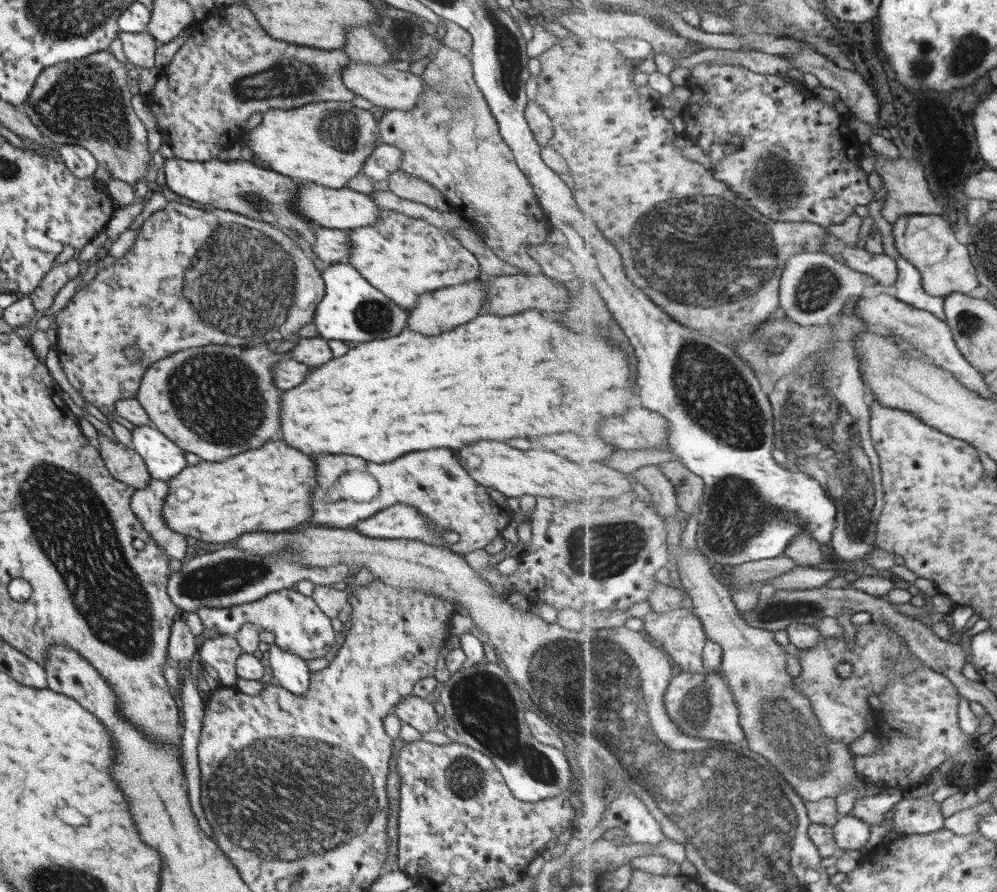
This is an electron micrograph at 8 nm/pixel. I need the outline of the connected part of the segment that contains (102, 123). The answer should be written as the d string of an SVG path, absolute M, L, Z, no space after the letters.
M107 49L74 61L62 62L41 70L20 109L51 143L86 148L97 164L109 172L109 178L125 181L134 188L135 182L140 178L145 182L147 166L152 161L147 151L145 126L137 119L129 103L132 94L125 83L126 76L125 63L117 60Z

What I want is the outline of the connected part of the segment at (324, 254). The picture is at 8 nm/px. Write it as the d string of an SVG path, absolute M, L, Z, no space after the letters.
M319 227L314 230L313 237L311 252L325 265L348 260L349 246L345 231Z

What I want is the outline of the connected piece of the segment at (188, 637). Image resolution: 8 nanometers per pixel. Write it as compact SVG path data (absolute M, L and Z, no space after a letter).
M184 617L174 620L170 626L166 648L168 662L174 665L183 660L192 662L198 641L199 638L189 631Z

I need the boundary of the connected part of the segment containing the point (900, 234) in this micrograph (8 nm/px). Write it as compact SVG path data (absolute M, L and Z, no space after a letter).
M909 214L892 224L898 253L921 272L925 291L933 296L947 297L955 292L973 294L980 282L977 269L964 237L953 231L951 218L941 215Z

